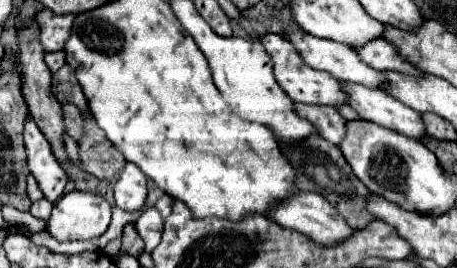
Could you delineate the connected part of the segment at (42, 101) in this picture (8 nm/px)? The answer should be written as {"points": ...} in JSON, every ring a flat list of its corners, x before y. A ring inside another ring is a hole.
{"points":[[32,21,28,27,24,27,18,35,20,41,20,51,18,51,18,63,22,67,22,93,24,99,30,107,30,113,36,121,36,125,40,127,40,131,46,135,48,143,52,145,52,153,56,155,58,163,62,165,62,169,70,167,70,159,64,147,64,135,66,135,66,127,64,127,64,115,62,115,62,105,56,101,56,97,50,91,50,83,52,83,52,73,50,69,44,65,44,49,38,41,38,25]]}

